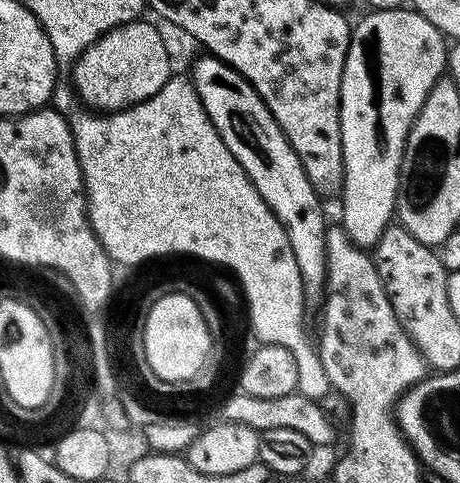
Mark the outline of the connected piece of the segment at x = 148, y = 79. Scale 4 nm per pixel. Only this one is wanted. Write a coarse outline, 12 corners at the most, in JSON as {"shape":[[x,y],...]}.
{"shape":[[147,18],[97,38],[70,72],[103,114],[153,98],[173,75]]}

